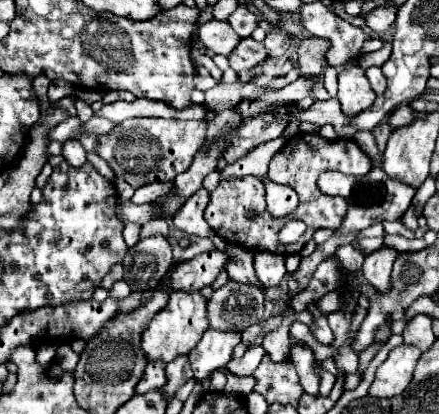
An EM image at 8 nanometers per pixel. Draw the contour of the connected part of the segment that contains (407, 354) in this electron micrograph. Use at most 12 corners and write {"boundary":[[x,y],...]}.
{"boundary":[[394,347],[368,393],[400,395],[412,381],[418,347]]}

